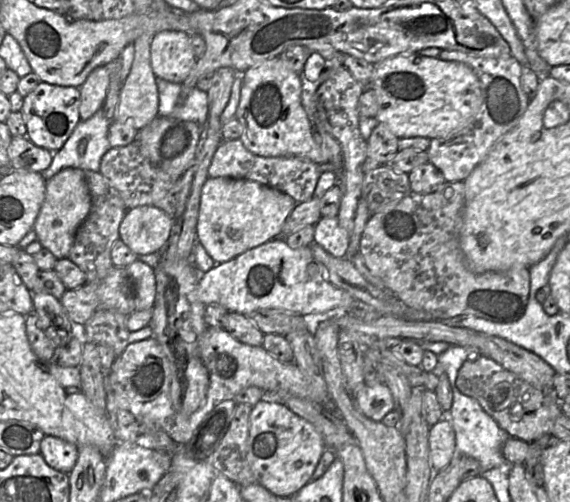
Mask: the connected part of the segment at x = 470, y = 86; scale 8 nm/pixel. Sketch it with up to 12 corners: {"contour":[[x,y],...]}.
{"contour":[[413,53],[373,65],[376,119],[399,139],[467,126],[464,63]]}

